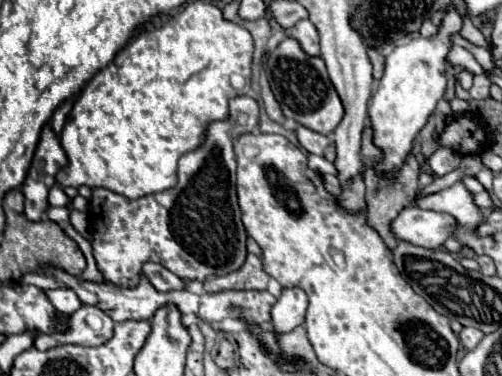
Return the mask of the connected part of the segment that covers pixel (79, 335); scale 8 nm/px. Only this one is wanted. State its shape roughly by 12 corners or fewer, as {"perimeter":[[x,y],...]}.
{"perimeter":[[81,305],[67,331],[39,335],[35,347],[101,345],[113,321],[93,305]]}

